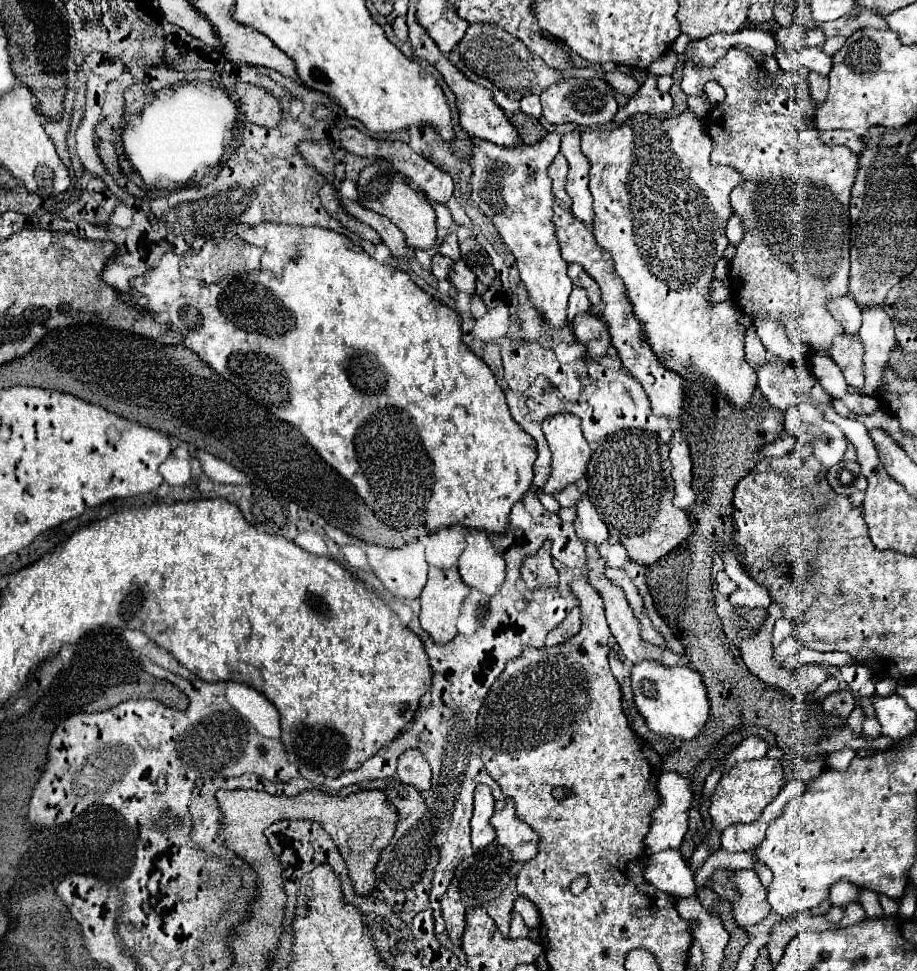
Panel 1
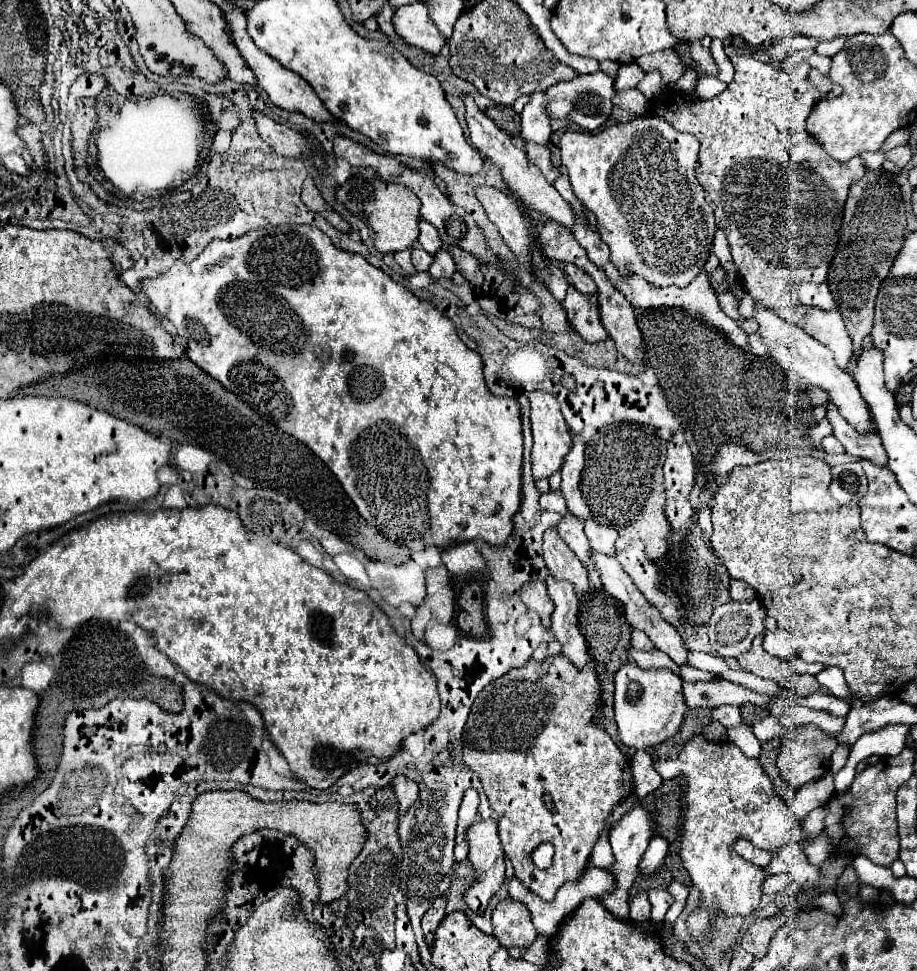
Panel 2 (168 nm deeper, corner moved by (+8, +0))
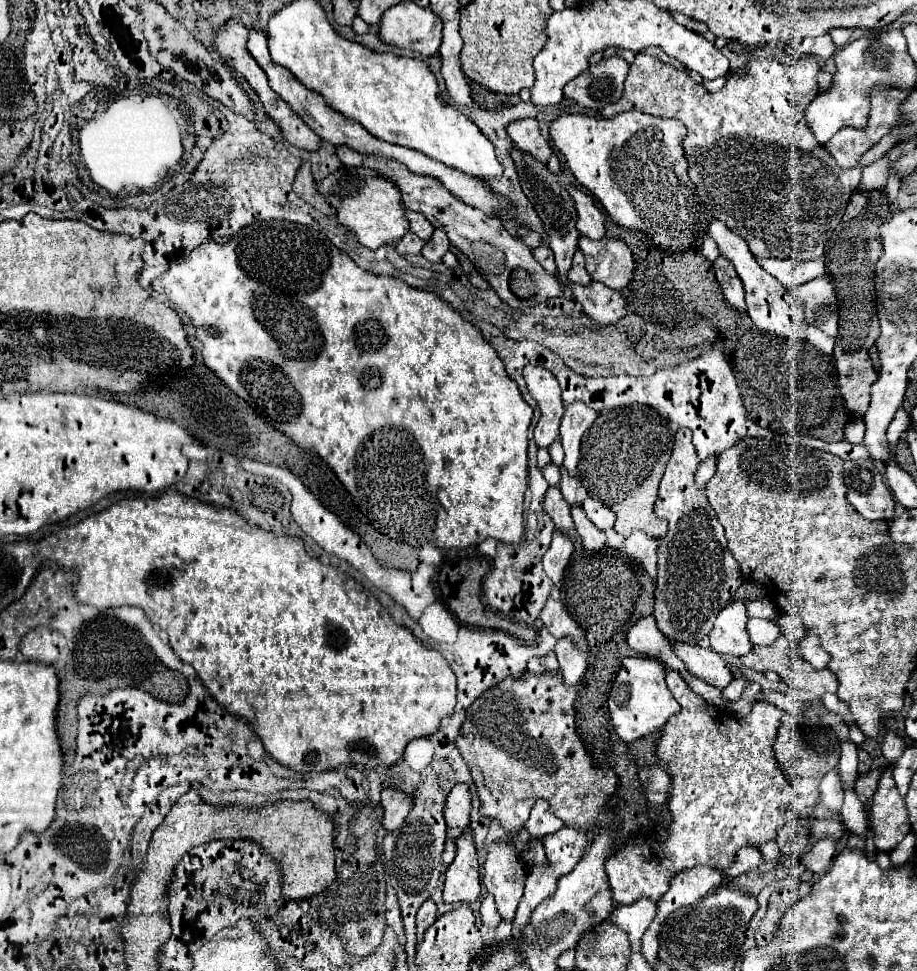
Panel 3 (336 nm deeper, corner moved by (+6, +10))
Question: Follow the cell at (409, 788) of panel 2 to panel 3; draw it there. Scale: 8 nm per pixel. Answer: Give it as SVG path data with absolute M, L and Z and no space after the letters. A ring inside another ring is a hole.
M387 787L381 793L381 805L385 809L385 817L383 817L383 827L387 831L393 831L397 827L401 827L409 815L409 811L413 809L413 793L403 793L401 789L393 789Z

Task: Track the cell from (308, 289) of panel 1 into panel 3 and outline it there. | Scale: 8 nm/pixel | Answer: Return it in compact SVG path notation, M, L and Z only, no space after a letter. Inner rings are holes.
M263 221L261 225L247 225L227 243L207 239L197 249L193 249L187 263L173 265L167 273L157 277L151 287L165 291L175 309L191 319L197 331L197 339L201 341L203 363L221 381L225 381L233 393L243 397L263 419L267 419L271 427L289 435L299 447L315 449L319 457L329 467L333 467L339 481L359 503L359 509L379 533L387 533L387 537L415 547L433 545L441 549L465 549L469 545L481 543L487 537L501 543L521 541L525 509L523 495L527 489L527 431L533 409L521 397L517 383L507 377L499 355L483 339L481 331L465 321L447 301L435 293L409 287L397 277L375 275L361 269L321 231L311 231L305 225L291 221Z

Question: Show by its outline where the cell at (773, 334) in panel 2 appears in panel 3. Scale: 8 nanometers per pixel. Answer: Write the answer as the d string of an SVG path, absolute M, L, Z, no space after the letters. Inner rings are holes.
M711 219L709 221L709 235L713 235L715 243L719 245L719 251L721 255L729 257L743 281L743 289L745 289L745 301L747 301L747 315L749 319L761 329L761 331L767 331L767 333L775 333L779 337L785 337L785 339L807 339L805 335L805 329L807 329L807 323L805 323L805 309L801 305L801 301L797 297L793 297L791 293L785 291L785 287L781 287L781 283L771 277L759 263L757 259L751 255L747 243L737 237L733 231L729 231L721 221L717 219Z

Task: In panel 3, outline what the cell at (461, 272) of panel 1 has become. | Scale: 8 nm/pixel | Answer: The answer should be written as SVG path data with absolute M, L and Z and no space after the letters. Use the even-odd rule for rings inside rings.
M435 229L433 237L425 243L425 249L423 249L423 257L431 263L439 263L443 259L443 255L449 251L449 239L445 237L445 231L443 229Z

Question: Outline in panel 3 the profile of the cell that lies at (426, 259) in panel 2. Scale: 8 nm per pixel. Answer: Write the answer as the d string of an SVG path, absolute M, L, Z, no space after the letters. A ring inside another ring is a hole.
M407 233L407 235L395 245L395 249L397 249L399 255L421 255L423 245L425 245L425 241L419 239L415 233Z

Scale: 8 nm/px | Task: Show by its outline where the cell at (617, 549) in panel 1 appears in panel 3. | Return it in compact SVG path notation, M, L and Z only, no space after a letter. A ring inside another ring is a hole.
M587 497L585 499L585 505L583 505L583 511L587 515L587 519L601 531L609 531L615 527L615 521L617 521L617 513L611 511L609 507L605 507L601 501L593 499L593 497Z

